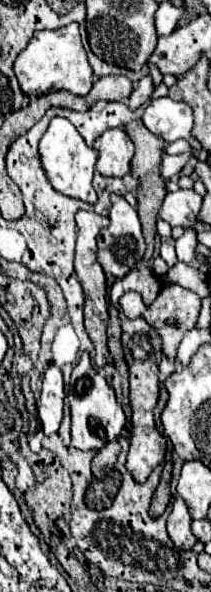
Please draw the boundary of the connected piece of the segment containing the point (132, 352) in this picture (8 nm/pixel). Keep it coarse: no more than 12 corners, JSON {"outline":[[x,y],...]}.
{"outline":[[143,317],[119,319],[133,409],[125,467],[137,483],[165,459],[155,429],[161,341]]}

